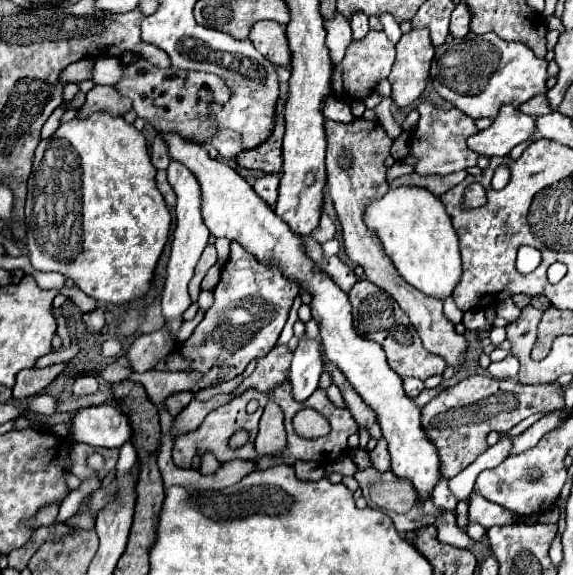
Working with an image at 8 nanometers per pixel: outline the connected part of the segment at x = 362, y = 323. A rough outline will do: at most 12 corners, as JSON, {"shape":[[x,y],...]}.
{"shape":[[374,283],[350,289],[356,331],[404,379],[442,375],[398,303]]}

